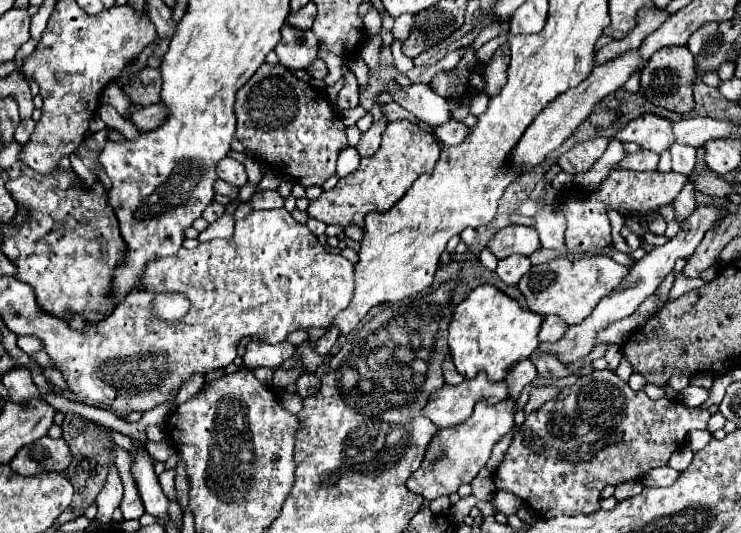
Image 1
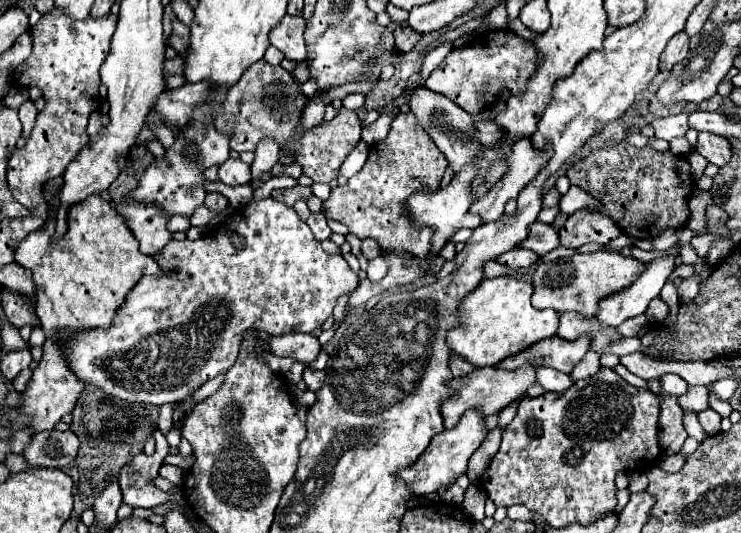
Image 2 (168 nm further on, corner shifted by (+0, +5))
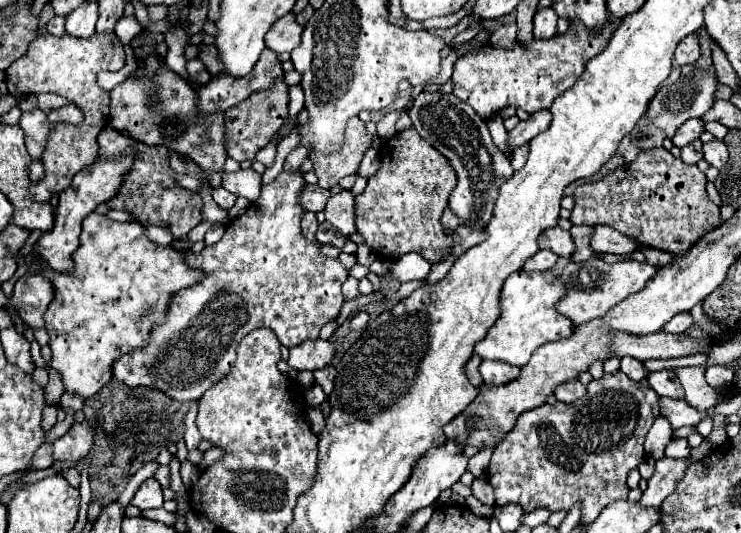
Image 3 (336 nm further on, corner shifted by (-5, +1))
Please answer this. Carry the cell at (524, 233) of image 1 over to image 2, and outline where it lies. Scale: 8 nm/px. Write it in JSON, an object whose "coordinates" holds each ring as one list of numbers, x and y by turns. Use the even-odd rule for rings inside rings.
{"coordinates":[[539,221,529,225,529,237,521,243,521,247,531,249,537,255,545,255,559,245,561,245,559,243,559,231,553,225,545,225]]}

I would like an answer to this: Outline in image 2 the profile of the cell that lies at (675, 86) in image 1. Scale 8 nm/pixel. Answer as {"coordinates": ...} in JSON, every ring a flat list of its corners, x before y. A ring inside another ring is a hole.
{"coordinates":[[685,31,677,33,665,47,663,55,661,55,661,71,671,71,673,65,677,65,679,61,683,61,687,57,689,51,689,37]]}

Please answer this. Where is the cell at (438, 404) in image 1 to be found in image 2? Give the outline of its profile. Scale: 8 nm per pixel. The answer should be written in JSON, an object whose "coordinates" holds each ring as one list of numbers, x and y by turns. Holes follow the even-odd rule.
{"coordinates":[[523,365,515,371,503,371,503,369,495,369,495,367,483,367,483,369,475,369,473,373,469,373,465,379,453,381,453,383,461,383,455,385,455,395,449,397,443,405,441,405,441,415,445,421,445,427,451,429,457,425,457,421,461,419,461,415,467,409,479,409,485,417,503,411,509,403,523,399,527,395,527,389,535,383,535,371,539,365]]}

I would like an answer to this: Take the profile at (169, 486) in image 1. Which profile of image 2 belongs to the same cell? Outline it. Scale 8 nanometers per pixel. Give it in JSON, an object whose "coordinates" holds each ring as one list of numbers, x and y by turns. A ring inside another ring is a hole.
{"coordinates":[[155,429,153,437,157,441,155,455,139,453,131,459,131,463,127,463,121,469,119,485,121,485,123,501,131,507,157,507,165,501,178,502,178,504,184,505,186,499,180,492,159,491,153,485,153,479,157,477,157,471,163,463,163,457,169,455,169,443,167,443,165,435,159,429]]}

